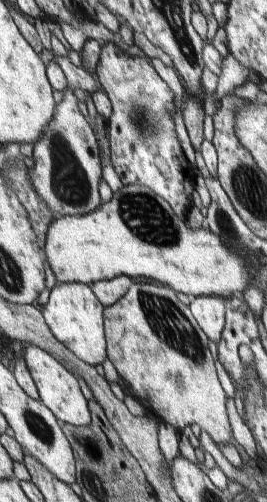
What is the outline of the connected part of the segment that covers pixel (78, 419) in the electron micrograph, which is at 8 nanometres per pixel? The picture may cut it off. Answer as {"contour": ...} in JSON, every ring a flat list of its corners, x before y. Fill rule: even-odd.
{"contour":[[26,344,21,346,19,354,25,361,28,371,35,381,40,400,45,403,45,406,50,407,63,424,89,426,92,421,90,408,87,408,86,396,83,396,79,378,68,367,63,366,54,355,41,350,35,345]]}

